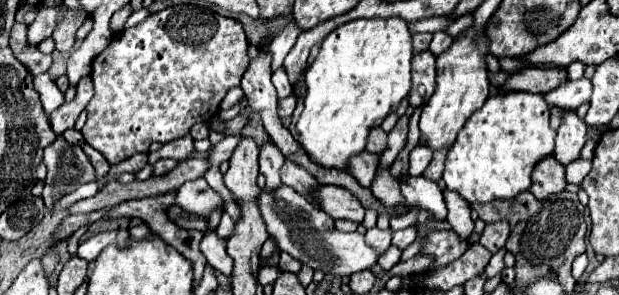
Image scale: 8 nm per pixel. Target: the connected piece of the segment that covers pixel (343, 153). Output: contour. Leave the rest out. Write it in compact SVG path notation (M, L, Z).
M369 18L351 20L335 28L321 44L321 52L305 72L307 96L305 108L297 122L297 134L301 146L317 164L329 168L347 168L347 160L353 154L365 150L365 138L373 126L379 126L385 116L395 112L399 102L411 90L411 32L403 18Z

